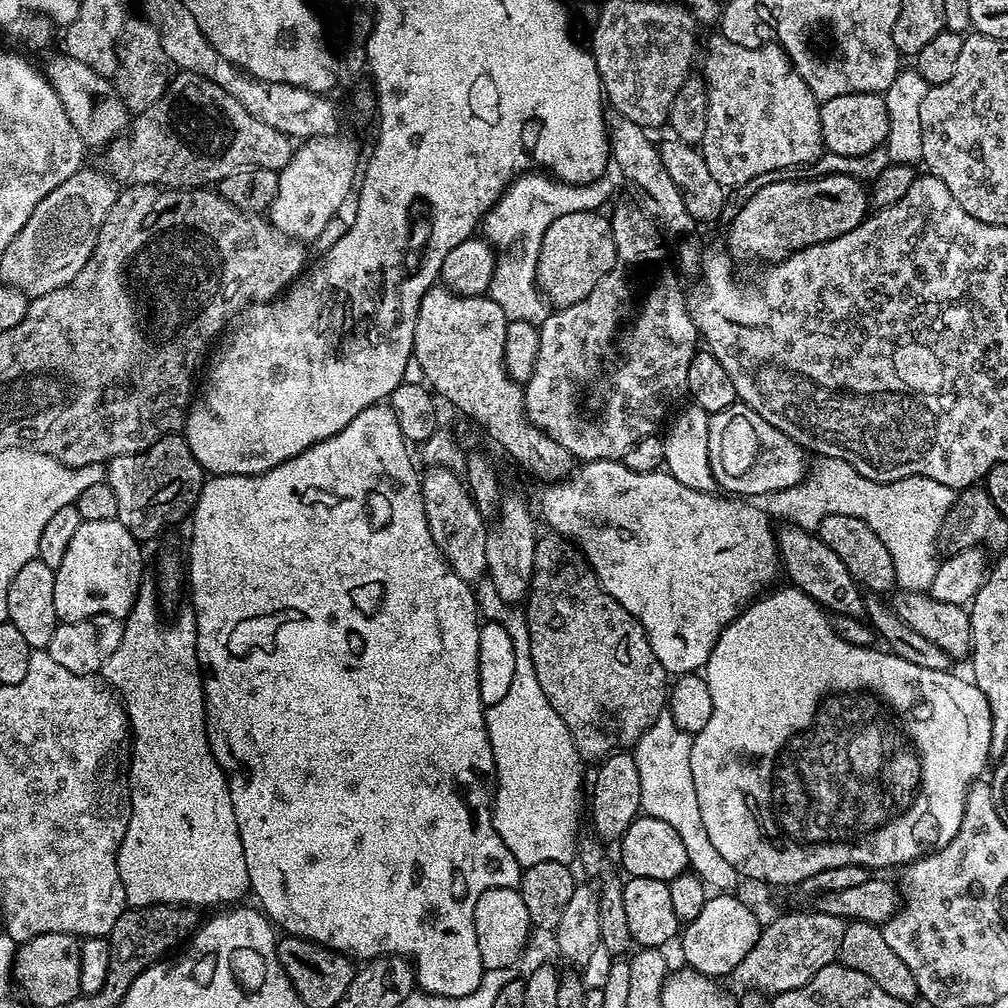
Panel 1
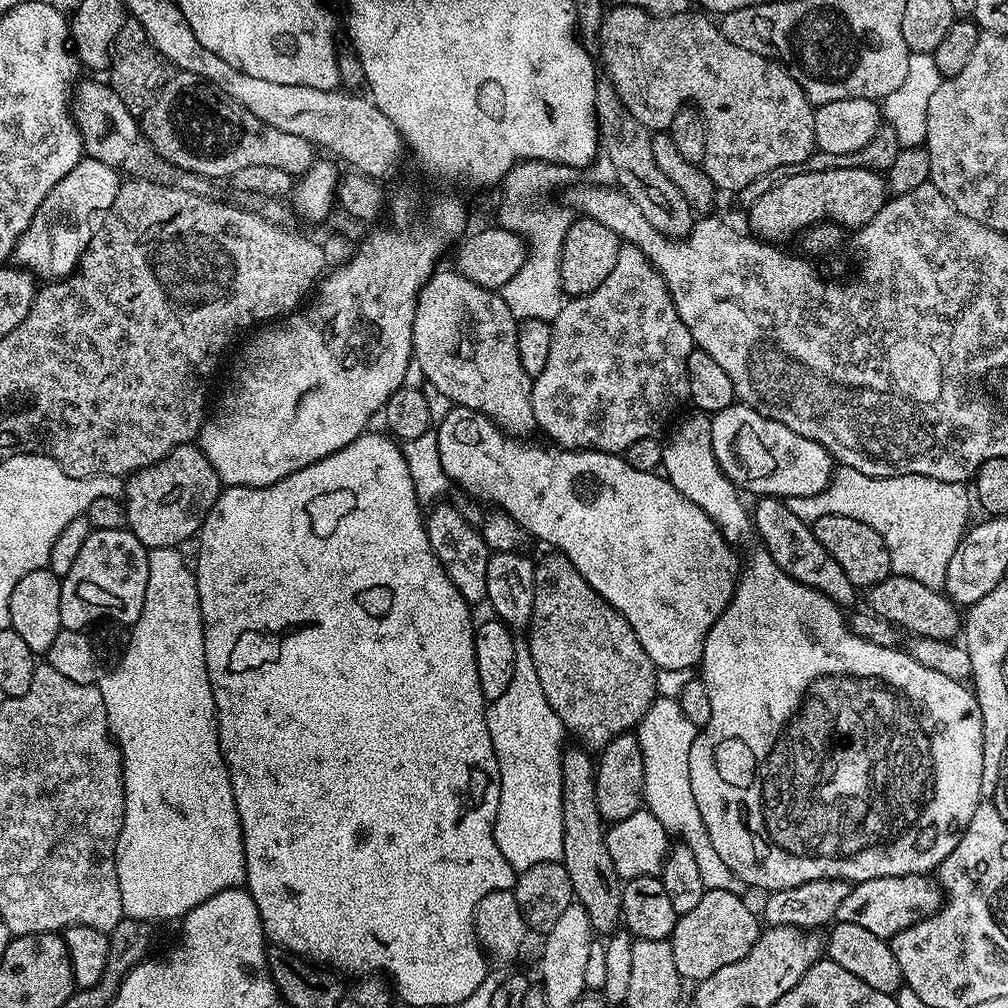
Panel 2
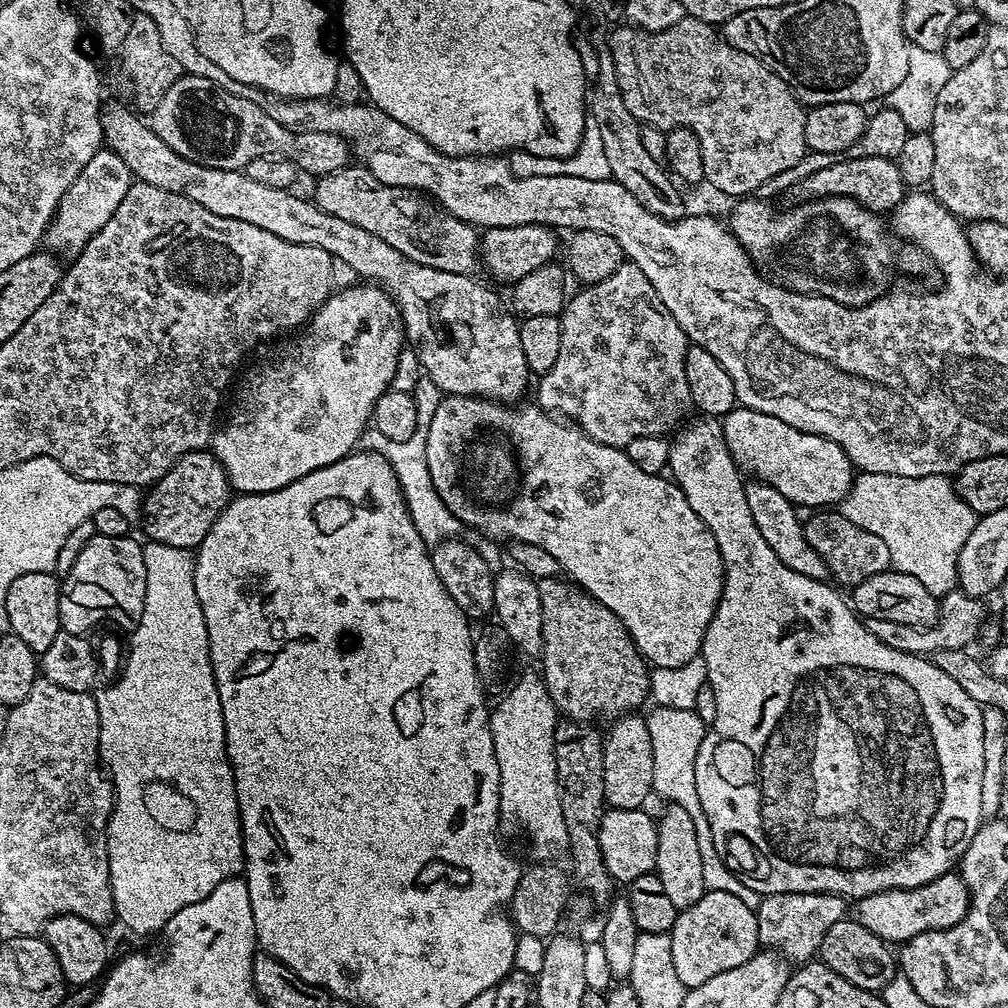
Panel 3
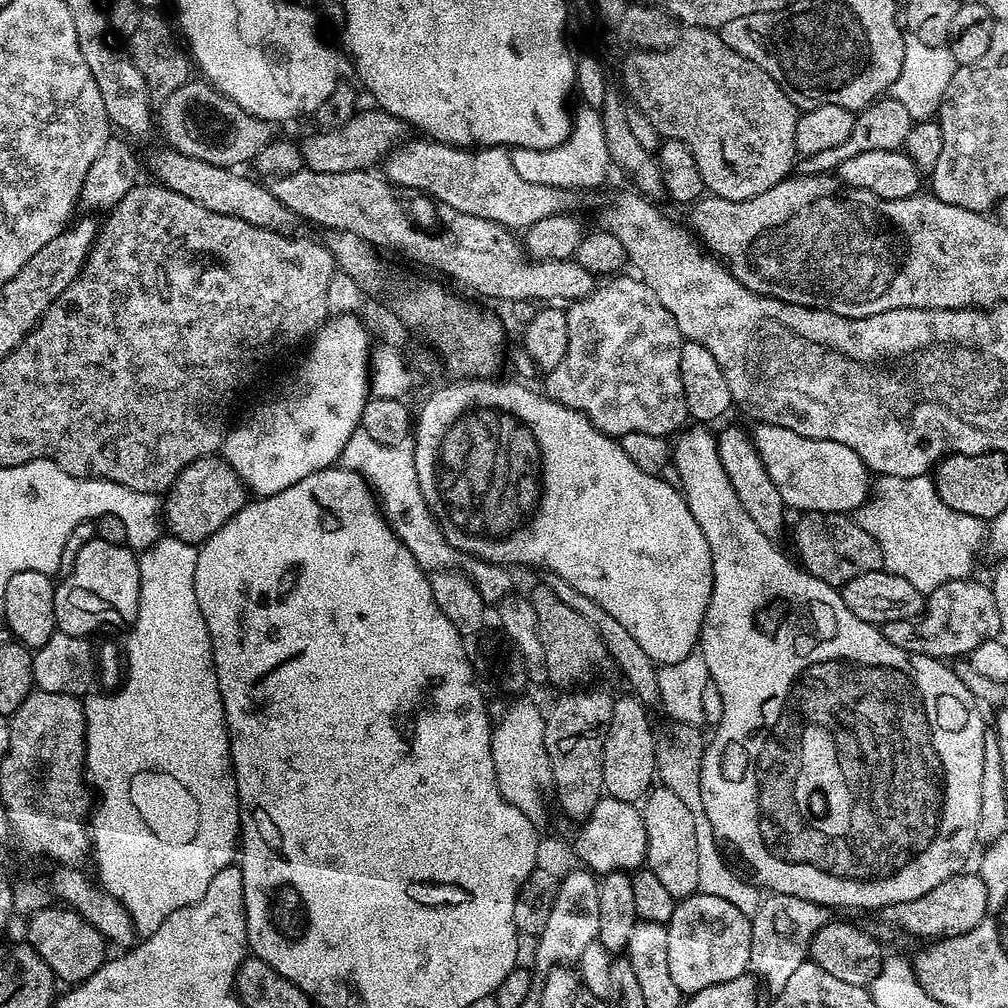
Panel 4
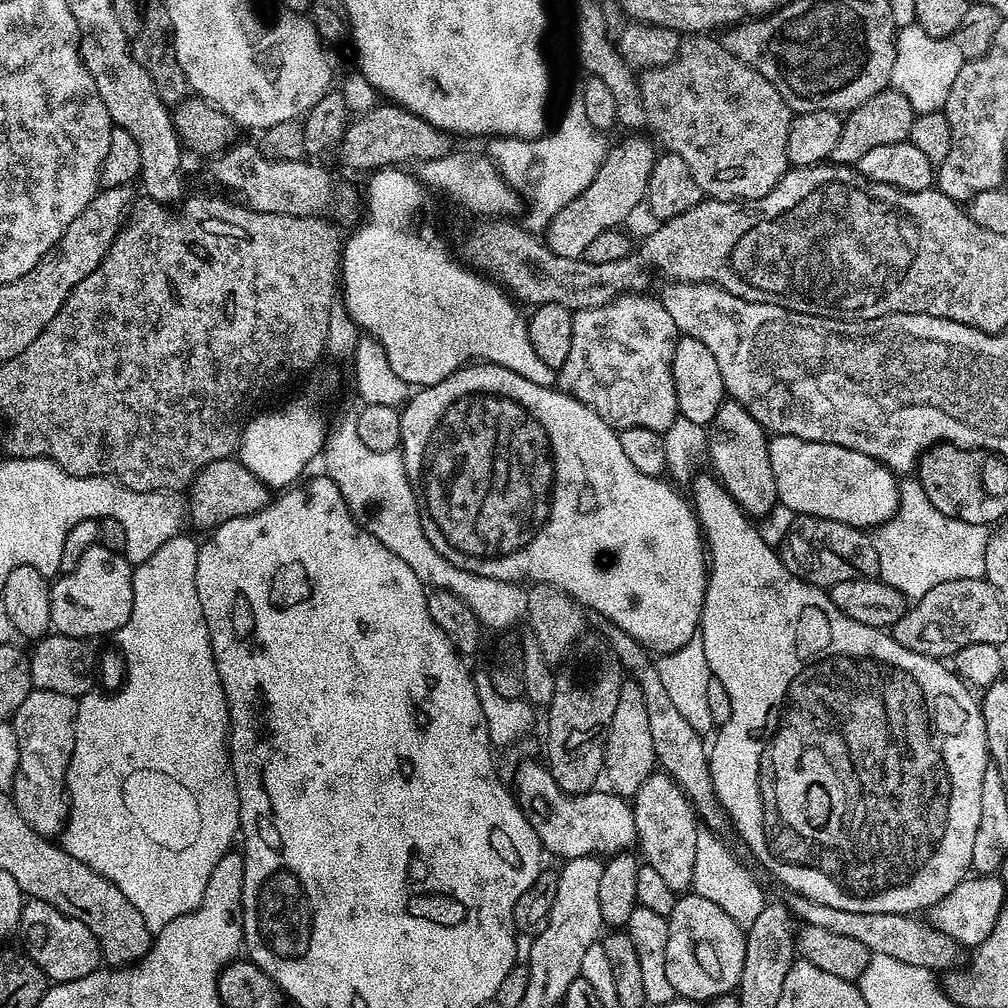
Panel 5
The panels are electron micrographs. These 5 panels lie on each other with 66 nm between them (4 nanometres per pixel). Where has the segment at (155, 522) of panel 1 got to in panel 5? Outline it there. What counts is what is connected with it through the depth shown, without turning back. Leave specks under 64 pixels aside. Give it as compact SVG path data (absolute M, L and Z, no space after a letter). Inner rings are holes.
M229 458L210 462L190 485L190 520L200 528L211 530L217 524L230 522L230 518L242 518L253 516L258 510L262 510L270 502L270 489L263 484L246 466L240 464L239 459Z

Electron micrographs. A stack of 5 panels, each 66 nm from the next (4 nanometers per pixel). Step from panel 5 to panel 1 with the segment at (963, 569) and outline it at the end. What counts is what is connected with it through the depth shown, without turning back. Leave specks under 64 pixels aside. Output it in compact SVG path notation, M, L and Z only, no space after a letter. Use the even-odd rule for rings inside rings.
M824 458L816 463L807 478L769 495L766 502L768 514L773 519L780 518L782 522L811 532L819 529L822 519L831 514L861 518L886 543L894 560L897 587L908 592L929 591L940 561L936 556L936 540L943 531L945 514L955 500L955 489L925 476L879 483L860 474L845 460Z

